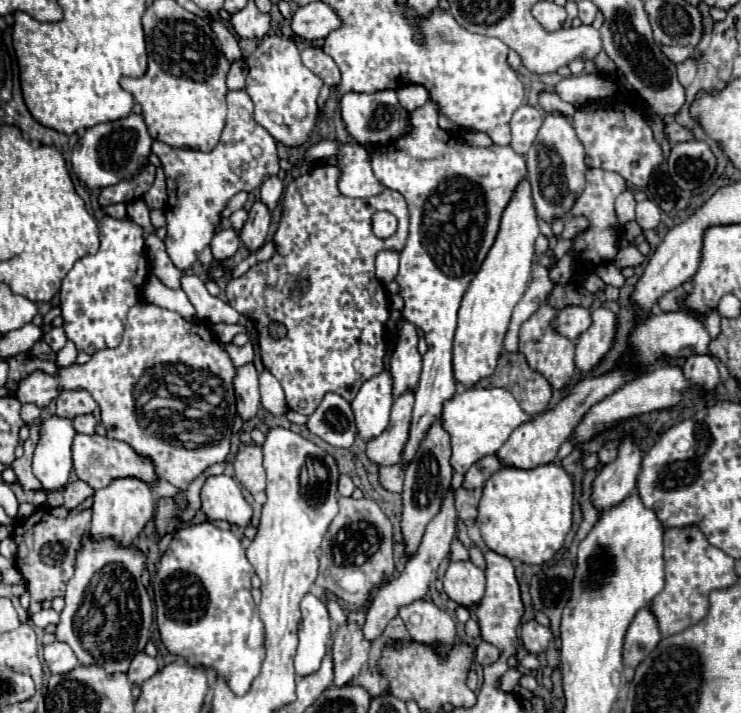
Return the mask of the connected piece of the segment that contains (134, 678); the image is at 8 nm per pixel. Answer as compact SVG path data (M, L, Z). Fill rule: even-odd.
M139 653L139 655L131 661L131 667L129 667L127 677L129 677L131 685L133 685L133 687L137 687L137 685L141 685L145 679L153 677L157 671L159 671L157 659L149 657L147 653Z

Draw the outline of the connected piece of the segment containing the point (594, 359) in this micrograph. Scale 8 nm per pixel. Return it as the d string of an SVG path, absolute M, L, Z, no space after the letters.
M599 307L591 313L591 325L575 341L575 365L579 371L591 371L611 349L615 335L615 313Z

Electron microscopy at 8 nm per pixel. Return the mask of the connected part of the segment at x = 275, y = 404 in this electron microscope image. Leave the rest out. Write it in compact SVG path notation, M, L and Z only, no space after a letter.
M267 369L259 375L259 389L261 389L261 405L267 411L271 411L273 415L283 415L287 411L281 383Z

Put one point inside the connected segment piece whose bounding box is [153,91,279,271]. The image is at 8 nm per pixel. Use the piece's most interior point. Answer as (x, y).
(199, 184)

